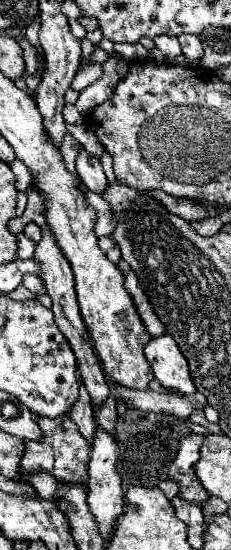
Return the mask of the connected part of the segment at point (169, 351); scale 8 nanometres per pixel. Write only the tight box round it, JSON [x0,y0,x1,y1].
[144,333,194,393]

